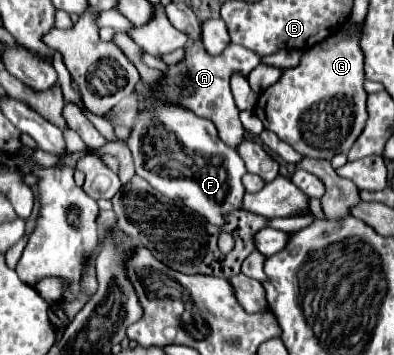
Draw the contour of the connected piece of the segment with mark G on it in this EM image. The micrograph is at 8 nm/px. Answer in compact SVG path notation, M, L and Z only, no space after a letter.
M354 27L350 31L344 31L342 37L334 35L326 39L326 45L316 45L308 49L300 61L298 67L286 69L282 79L260 93L254 113L264 123L264 127L272 133L276 133L282 141L286 141L290 147L294 147L304 157L312 159L326 159L330 161L338 153L348 153L352 143L362 133L368 113L366 113L366 91L362 87L364 83L364 55L358 45L360 41L360 27Z

